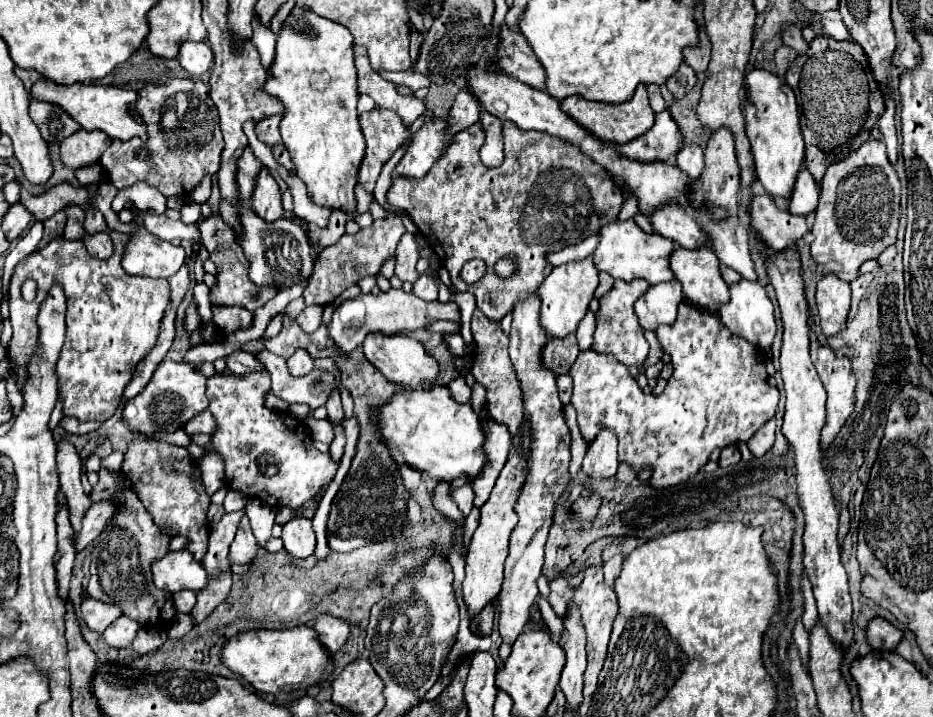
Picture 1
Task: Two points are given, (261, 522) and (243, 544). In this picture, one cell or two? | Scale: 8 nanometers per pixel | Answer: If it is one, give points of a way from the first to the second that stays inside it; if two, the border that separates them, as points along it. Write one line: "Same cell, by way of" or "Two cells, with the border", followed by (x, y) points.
Two cells, with the border (245, 514), (248, 516), (254, 537), (257, 539), (260, 549)

